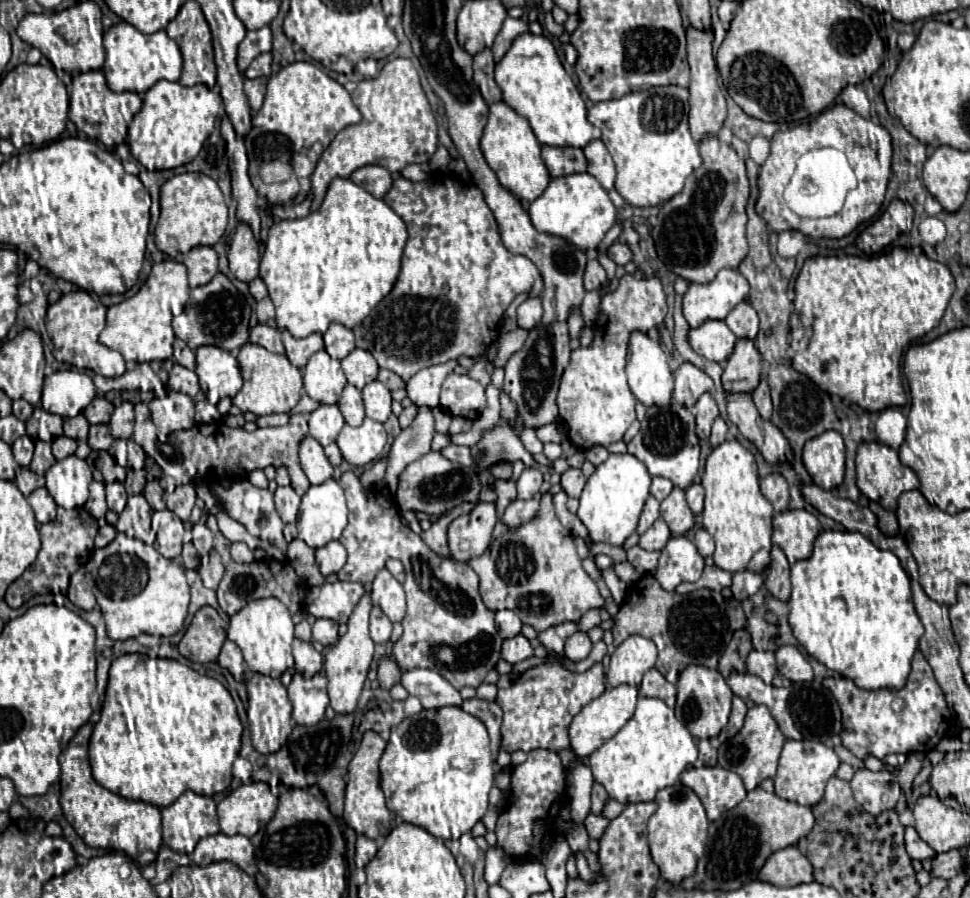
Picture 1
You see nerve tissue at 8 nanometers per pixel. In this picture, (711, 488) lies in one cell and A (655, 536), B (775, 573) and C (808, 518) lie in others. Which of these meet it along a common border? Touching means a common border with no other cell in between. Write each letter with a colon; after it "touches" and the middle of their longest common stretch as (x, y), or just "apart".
A: apart
B: touches (769, 558)
C: touches (771, 529)

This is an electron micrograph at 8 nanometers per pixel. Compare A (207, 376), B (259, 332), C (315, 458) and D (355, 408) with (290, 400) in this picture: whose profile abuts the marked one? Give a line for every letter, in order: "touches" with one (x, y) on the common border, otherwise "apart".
A: touches (241, 377)
B: touches (266, 348)
C: apart
D: apart

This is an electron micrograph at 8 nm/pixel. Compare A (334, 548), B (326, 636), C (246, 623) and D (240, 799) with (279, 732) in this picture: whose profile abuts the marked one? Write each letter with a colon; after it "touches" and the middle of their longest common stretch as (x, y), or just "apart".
A: apart
B: apart
C: touches (265, 674)
D: apart

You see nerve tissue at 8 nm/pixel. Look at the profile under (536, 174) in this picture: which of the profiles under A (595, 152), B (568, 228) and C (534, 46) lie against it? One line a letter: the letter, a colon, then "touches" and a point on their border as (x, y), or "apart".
A: apart
B: touches (542, 192)
C: touches (524, 118)

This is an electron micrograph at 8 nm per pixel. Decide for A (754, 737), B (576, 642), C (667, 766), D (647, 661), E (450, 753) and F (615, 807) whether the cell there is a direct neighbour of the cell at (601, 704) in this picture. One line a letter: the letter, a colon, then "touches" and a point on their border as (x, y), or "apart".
A: apart
B: apart
C: touches (618, 730)
D: touches (623, 683)
E: apart
F: apart

